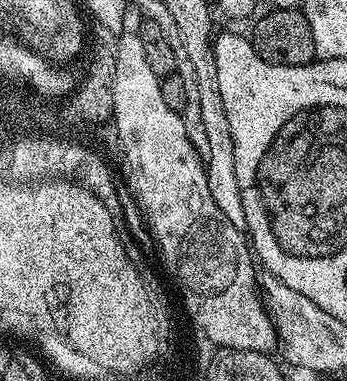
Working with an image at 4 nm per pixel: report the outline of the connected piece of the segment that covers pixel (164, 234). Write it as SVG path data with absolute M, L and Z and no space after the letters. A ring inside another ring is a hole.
M139 33L126 34L117 42L116 75L113 79L113 112L121 158L125 166L127 162L127 186L151 225L149 230L154 245L165 251L165 262L178 275L179 300L182 300L192 324L214 347L263 353L272 351L272 347L278 345L278 334L262 297L255 294L256 263L253 261L248 235L233 225L221 212L221 208L217 208L217 204L213 204L207 167L190 143L182 113L165 104L165 96L161 96L159 87L161 79L145 60L145 48L141 45Z

